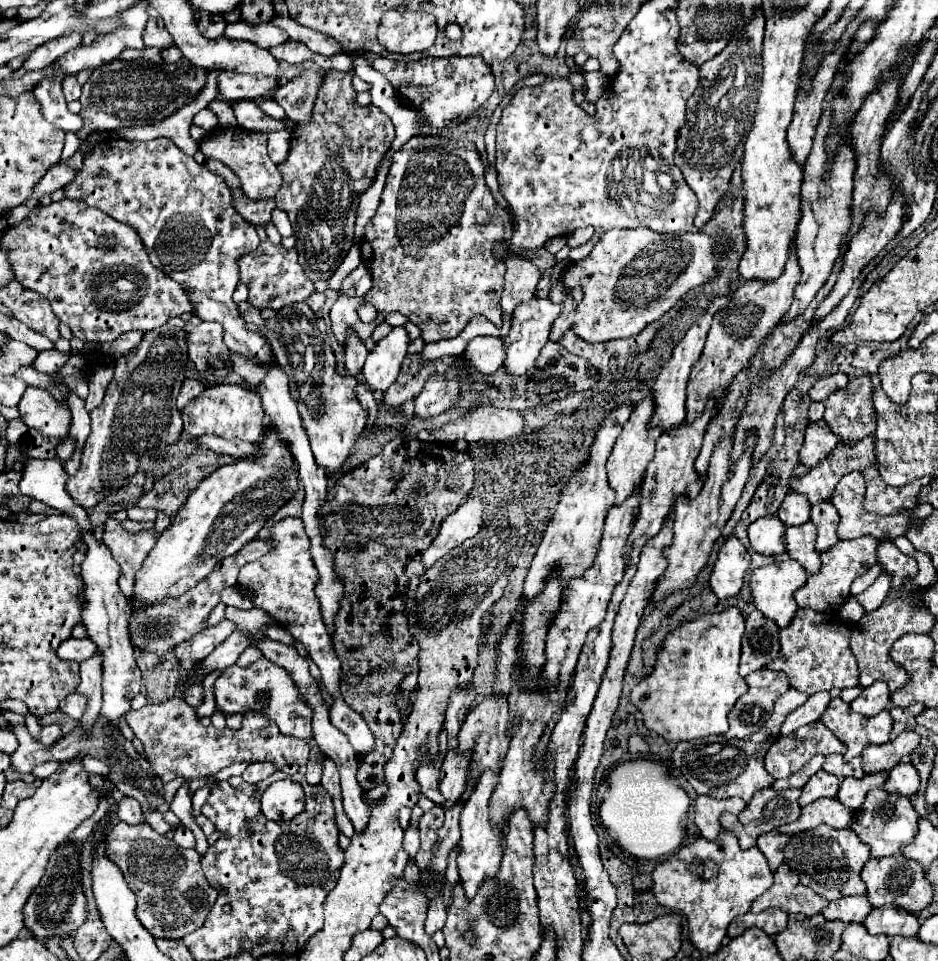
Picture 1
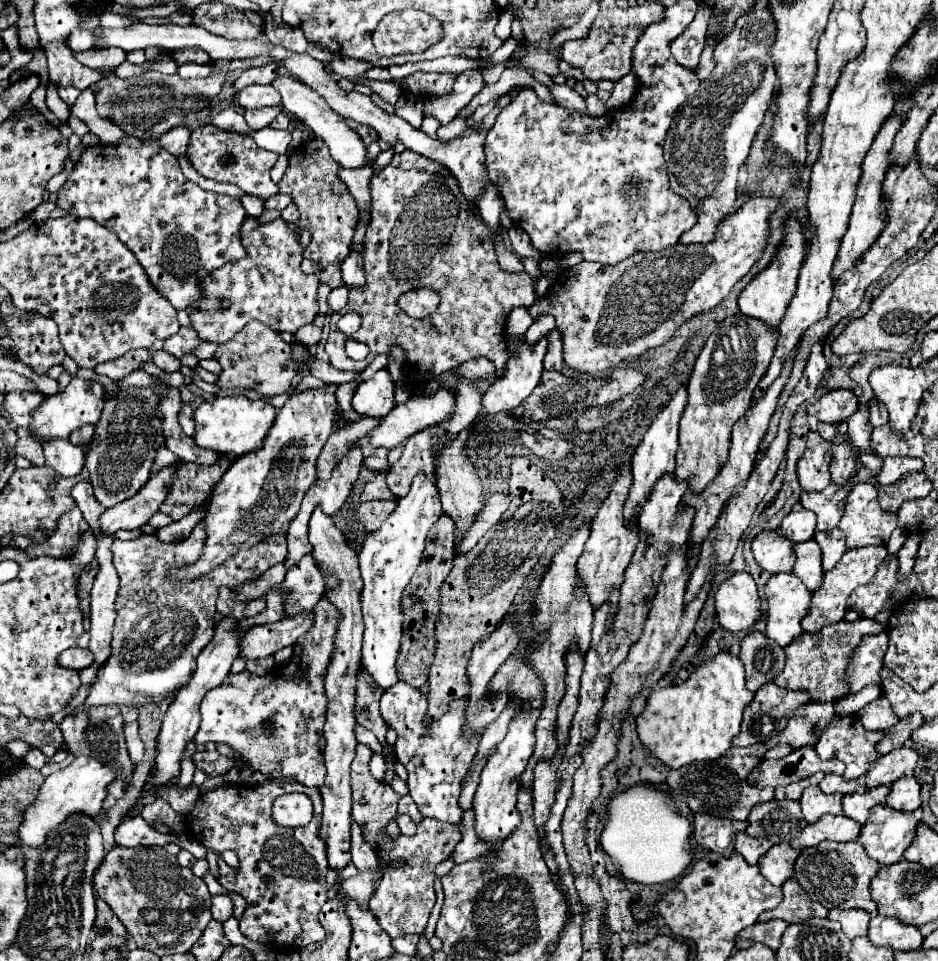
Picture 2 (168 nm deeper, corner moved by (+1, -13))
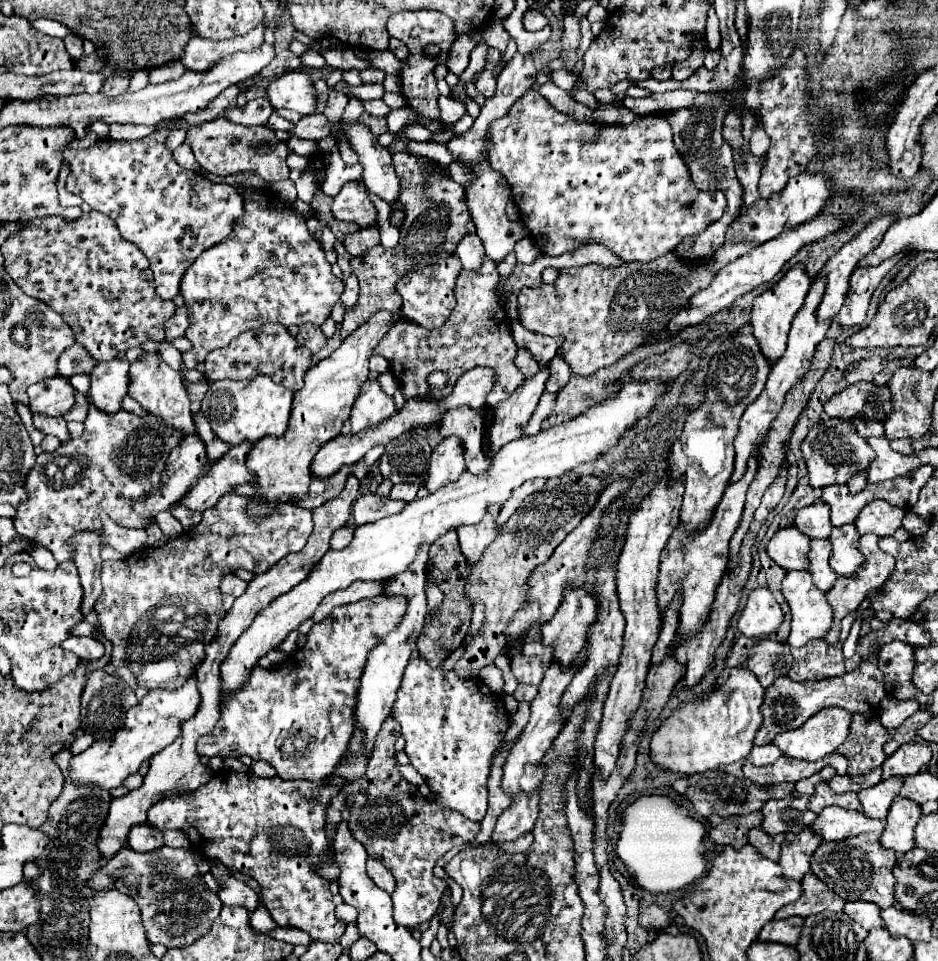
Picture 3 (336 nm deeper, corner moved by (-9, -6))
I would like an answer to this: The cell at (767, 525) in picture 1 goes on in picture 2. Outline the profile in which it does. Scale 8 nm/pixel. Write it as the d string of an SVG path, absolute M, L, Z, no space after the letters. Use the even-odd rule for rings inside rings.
M779 530L759 532L753 538L753 556L757 564L767 570L769 574L791 572L795 564L793 542L787 540Z

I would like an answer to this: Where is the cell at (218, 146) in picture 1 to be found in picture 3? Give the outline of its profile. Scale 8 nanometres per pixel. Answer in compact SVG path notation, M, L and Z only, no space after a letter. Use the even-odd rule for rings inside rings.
M219 117L197 127L189 127L185 143L193 149L199 165L213 175L233 175L243 171L253 171L267 183L289 179L289 167L285 163L289 147L285 141L279 141L275 133L267 127L245 127L229 123L229 119Z

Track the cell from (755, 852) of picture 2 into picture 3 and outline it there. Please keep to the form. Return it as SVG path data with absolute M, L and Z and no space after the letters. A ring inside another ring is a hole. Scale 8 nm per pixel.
M751 829L747 835L747 841L759 851L759 855L773 859L773 861L779 861L779 849L781 849L783 835L771 837L763 829Z

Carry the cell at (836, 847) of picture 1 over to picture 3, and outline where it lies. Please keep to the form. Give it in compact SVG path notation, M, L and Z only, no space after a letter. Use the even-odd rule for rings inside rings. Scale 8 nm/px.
M863 833L843 841L821 843L819 849L813 853L811 871L841 899L845 901L871 901L877 903L881 909L893 905L893 873L891 867L895 865L895 853L891 849L883 849L877 841L877 835Z

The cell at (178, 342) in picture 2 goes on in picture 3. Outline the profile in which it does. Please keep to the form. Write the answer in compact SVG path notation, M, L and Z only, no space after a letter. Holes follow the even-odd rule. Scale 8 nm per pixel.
M177 307L177 315L165 325L165 341L171 343L177 337L183 337L185 331L189 329L189 313L187 307Z

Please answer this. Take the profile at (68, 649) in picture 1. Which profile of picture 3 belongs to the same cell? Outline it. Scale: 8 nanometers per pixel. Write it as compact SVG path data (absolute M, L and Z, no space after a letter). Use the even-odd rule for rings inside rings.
M69 637L65 643L61 643L65 651L75 653L81 661L91 661L91 659L101 659L105 655L105 647L99 639L95 637Z

